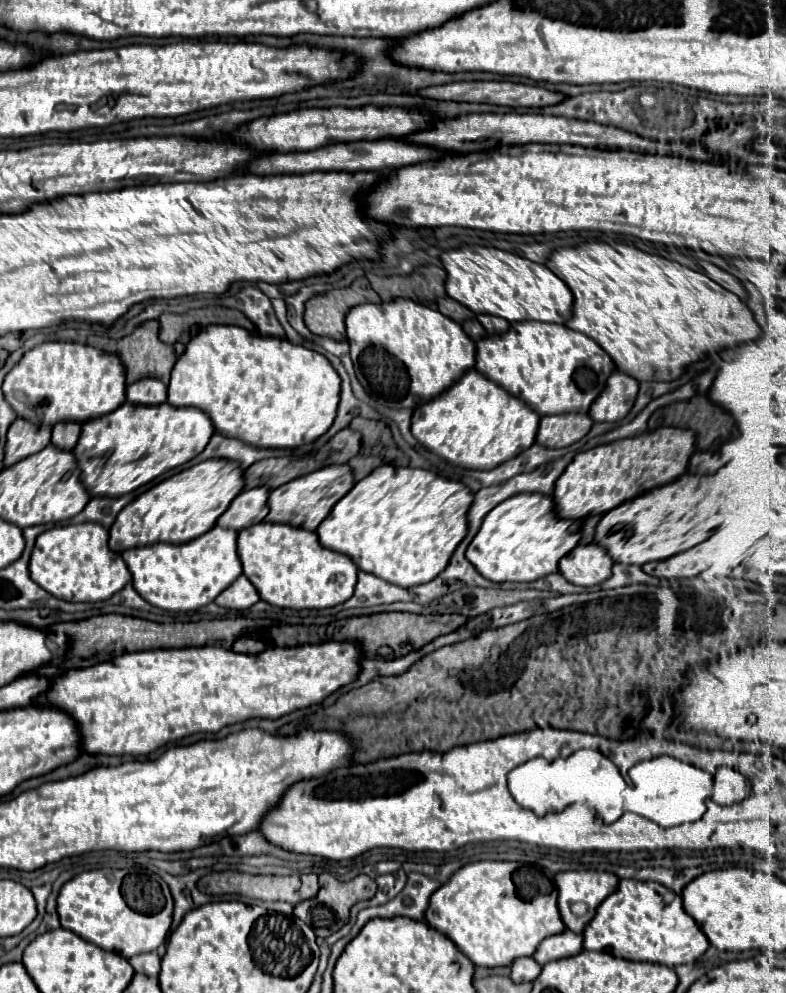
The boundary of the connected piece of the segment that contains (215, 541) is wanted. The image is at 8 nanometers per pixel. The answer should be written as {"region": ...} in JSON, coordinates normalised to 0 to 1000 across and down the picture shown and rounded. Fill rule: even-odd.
{"region":[[[272,530],[260,540],[247,542],[239,548],[193,548],[165,552],[155,556],[155,562],[168,578],[170,594],[186,606],[219,616],[252,614],[267,608],[308,578],[308,568],[300,558],[300,538],[300,534]]]}

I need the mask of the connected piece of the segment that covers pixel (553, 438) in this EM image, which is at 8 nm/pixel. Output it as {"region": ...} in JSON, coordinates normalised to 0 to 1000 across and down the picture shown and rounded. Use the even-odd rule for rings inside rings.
{"region":[[[710,417],[692,419],[684,429],[682,445],[695,451],[718,451],[743,441],[756,425],[748,417]]]}

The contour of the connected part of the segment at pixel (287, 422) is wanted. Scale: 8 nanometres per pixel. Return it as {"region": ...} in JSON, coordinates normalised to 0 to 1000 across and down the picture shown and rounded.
{"region":[[[265,328],[242,342],[219,373],[214,389],[219,409],[247,409],[262,415],[277,437],[328,451],[377,451],[407,441],[425,425],[433,405],[433,379],[415,359],[372,346],[364,340],[321,336],[305,328]]]}

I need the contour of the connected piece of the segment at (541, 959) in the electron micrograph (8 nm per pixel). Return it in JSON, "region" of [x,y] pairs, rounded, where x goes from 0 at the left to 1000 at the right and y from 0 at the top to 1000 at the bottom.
{"region":[[[718,937],[712,941],[705,941],[705,943],[697,943],[692,945],[682,959],[679,959],[679,967],[690,973],[700,967],[710,967],[710,965],[720,965],[720,963],[730,963],[740,957],[740,943],[738,941],[730,941],[725,937]]]}

